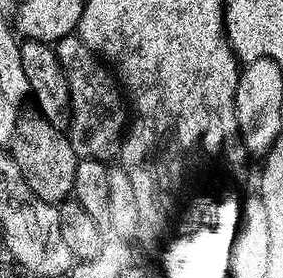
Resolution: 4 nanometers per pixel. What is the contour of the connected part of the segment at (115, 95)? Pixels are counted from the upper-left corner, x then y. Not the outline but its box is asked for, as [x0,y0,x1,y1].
[55,33,127,164]

